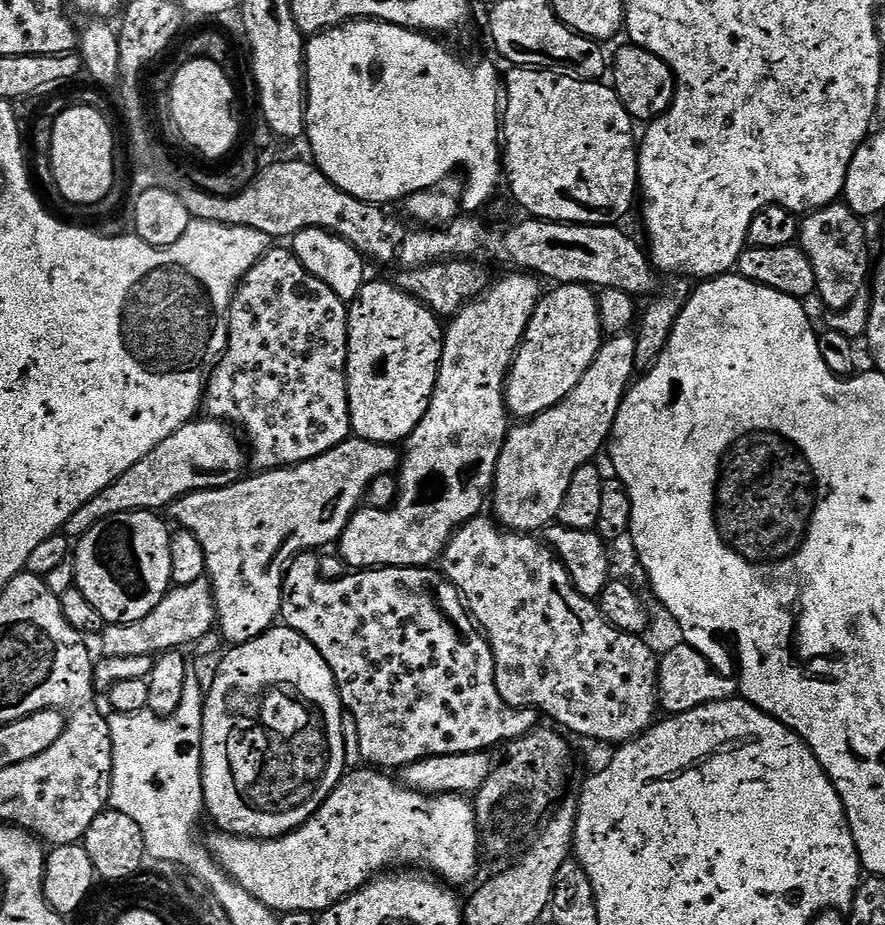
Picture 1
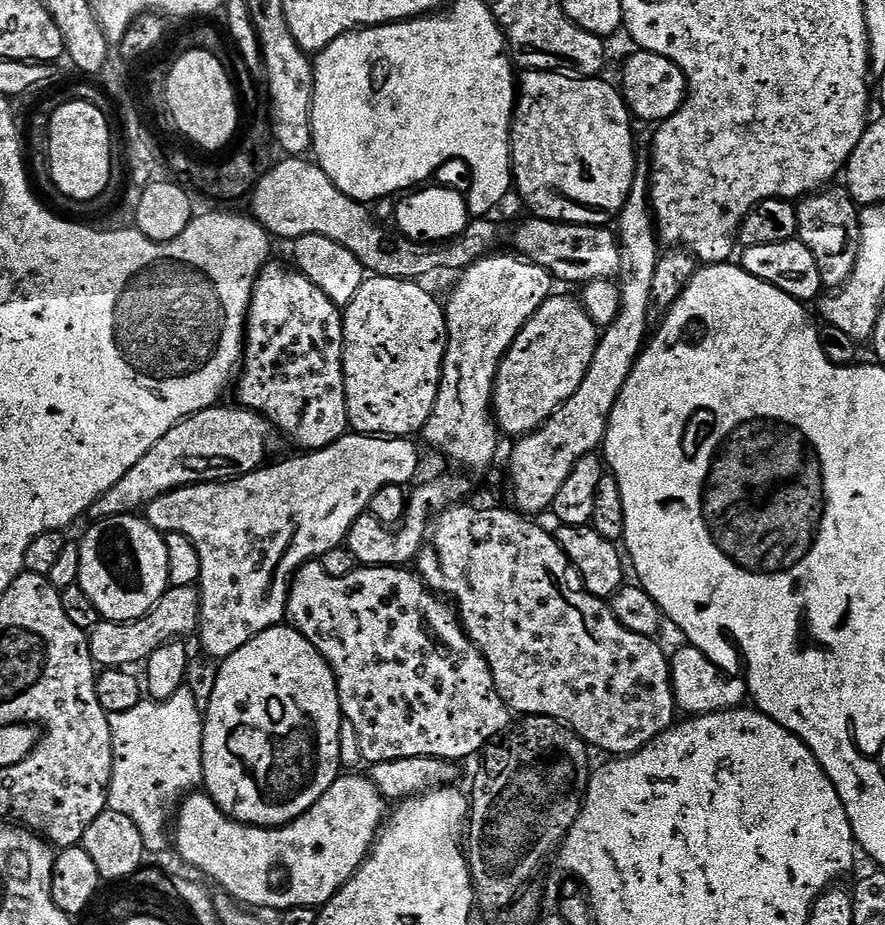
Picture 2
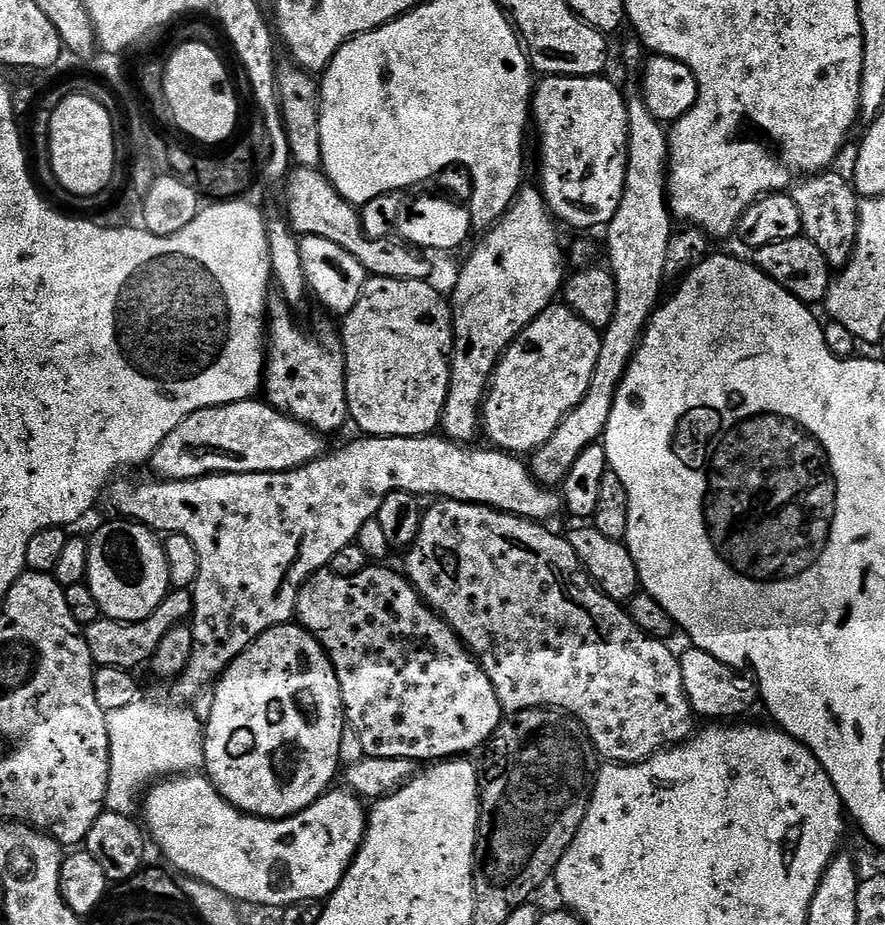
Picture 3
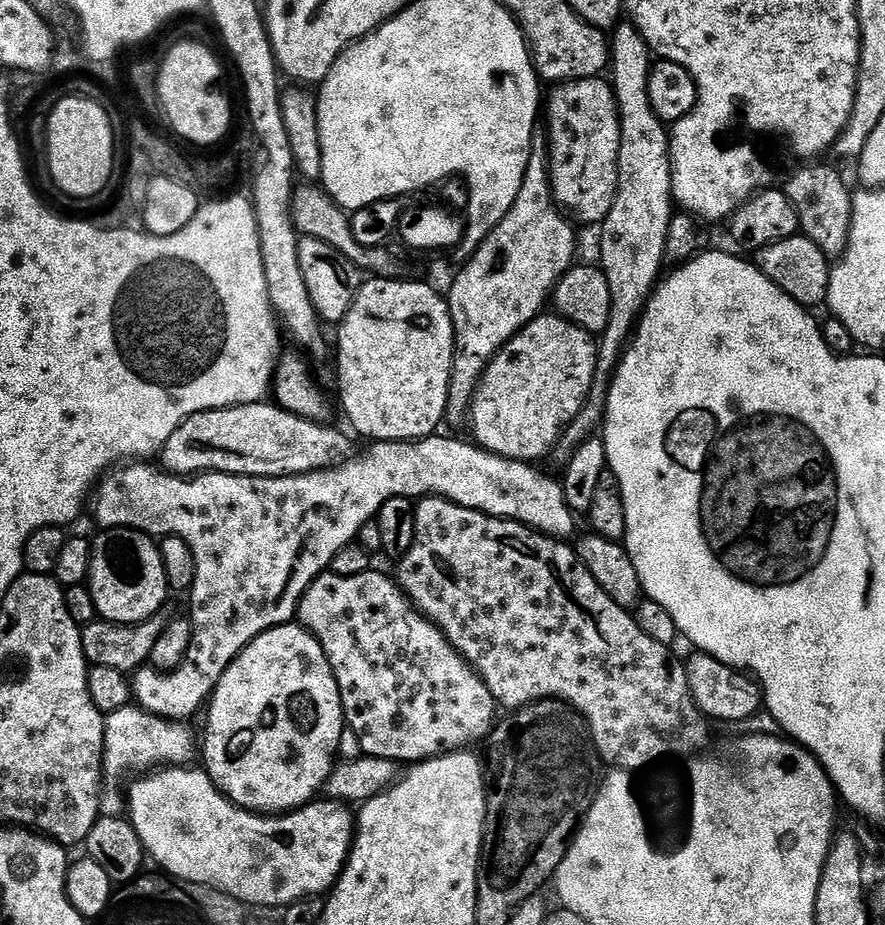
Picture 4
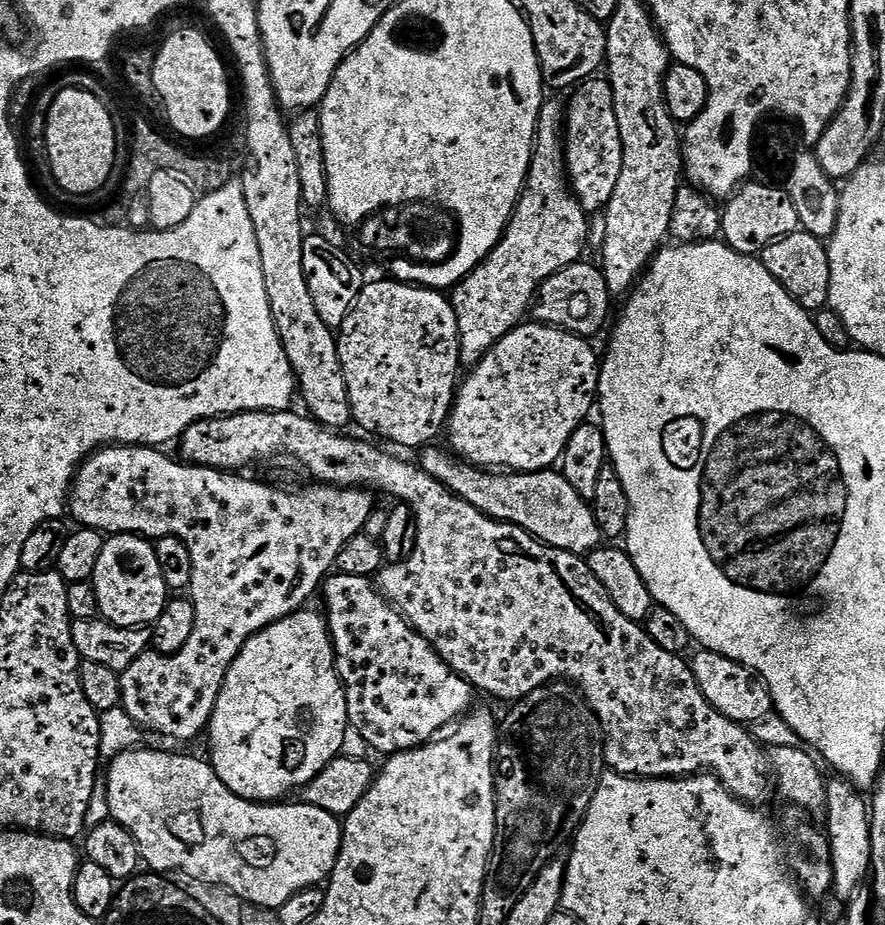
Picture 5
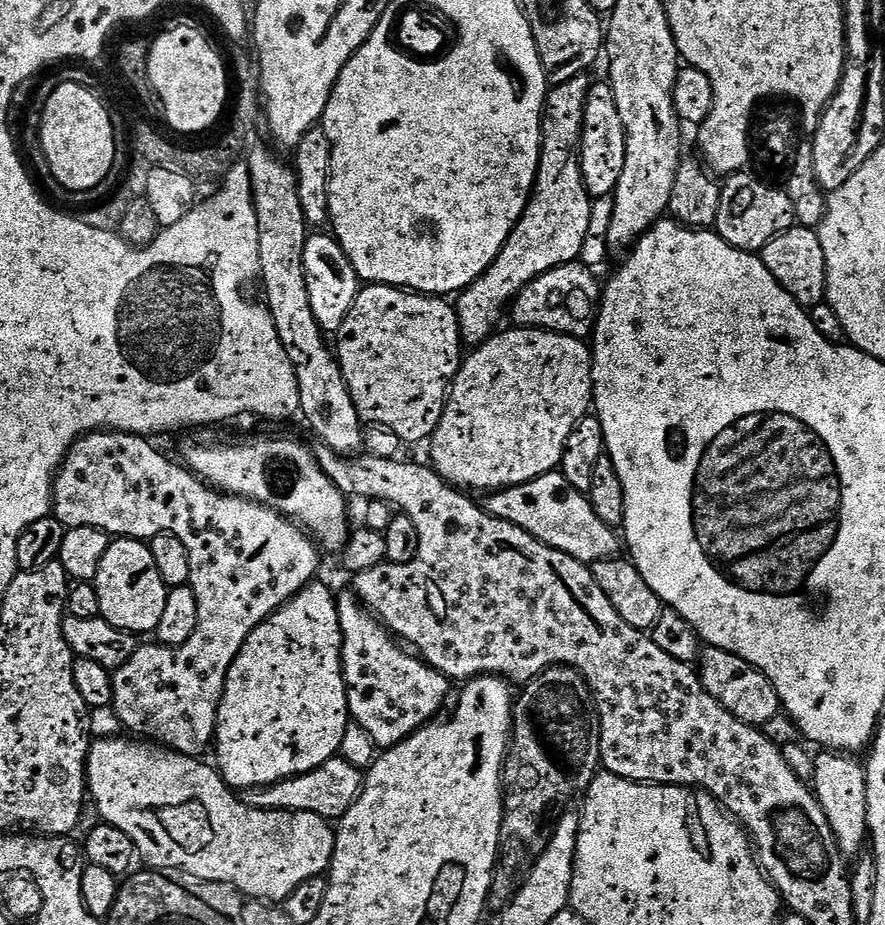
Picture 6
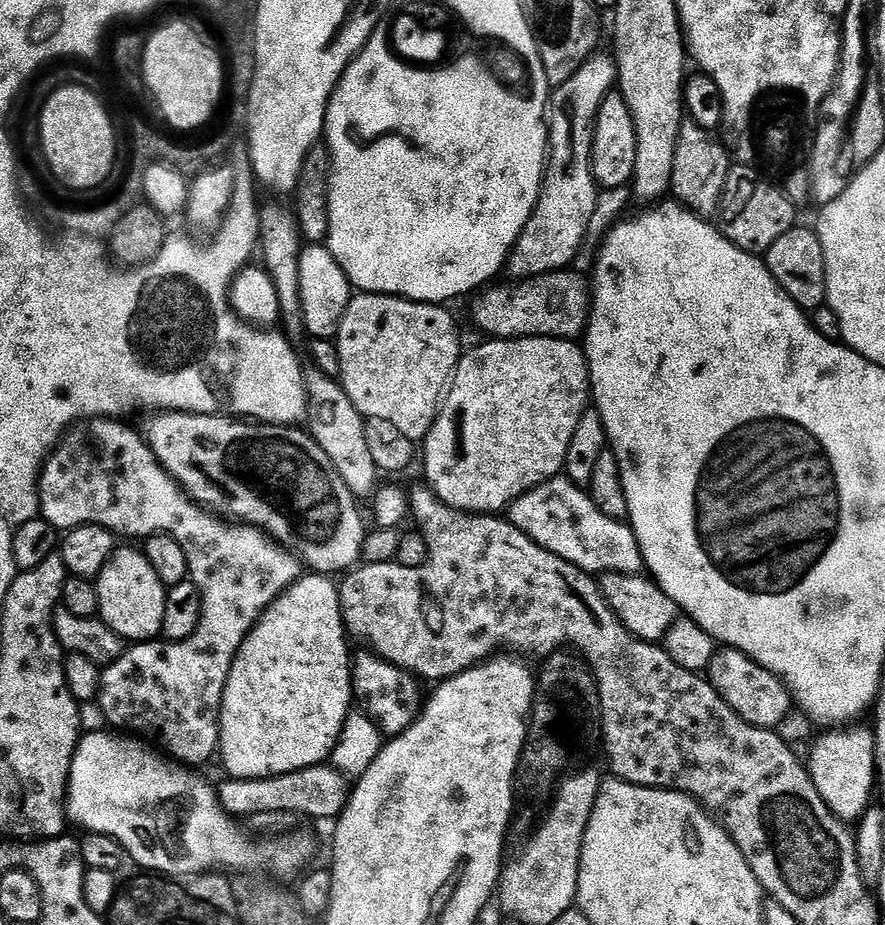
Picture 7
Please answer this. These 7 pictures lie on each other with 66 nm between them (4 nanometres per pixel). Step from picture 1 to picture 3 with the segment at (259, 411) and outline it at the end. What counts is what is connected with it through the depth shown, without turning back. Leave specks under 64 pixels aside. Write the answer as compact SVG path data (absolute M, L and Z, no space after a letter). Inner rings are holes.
M269 299L266 309L266 363L262 381L262 396L267 403L284 415L313 428L315 432L329 434L336 432L345 423L349 423L348 395L344 385L344 345L341 337L328 336L323 340L320 336L311 336L296 325L292 317L293 309L283 299Z

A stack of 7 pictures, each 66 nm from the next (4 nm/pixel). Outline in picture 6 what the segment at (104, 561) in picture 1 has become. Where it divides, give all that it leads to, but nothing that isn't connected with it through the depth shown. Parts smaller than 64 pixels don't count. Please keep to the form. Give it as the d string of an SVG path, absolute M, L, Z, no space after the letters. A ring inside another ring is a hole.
M113 539L102 558L102 566L98 566L94 583L103 620L133 634L155 633L169 588L162 582L162 574L158 574L158 566L154 566L154 554L150 554L143 539Z

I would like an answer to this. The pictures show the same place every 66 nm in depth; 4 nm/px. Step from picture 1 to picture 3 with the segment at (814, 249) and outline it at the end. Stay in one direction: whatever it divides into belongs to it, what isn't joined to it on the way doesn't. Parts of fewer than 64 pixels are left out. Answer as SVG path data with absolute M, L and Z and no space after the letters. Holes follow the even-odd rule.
M825 170L807 178L797 179L790 194L794 198L794 206L798 206L798 214L802 214L804 239L814 242L814 246L818 246L818 250L822 250L828 265L839 270L847 264L848 259L852 256L852 251L856 249L856 227L860 221L860 200L849 177L845 173L843 176L842 173L836 171Z

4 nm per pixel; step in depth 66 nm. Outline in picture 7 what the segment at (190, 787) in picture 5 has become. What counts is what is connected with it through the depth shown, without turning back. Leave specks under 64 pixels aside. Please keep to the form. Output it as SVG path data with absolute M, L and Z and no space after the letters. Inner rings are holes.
M112 730L85 731L76 745L68 775L67 819L71 823L73 820L81 824L85 833L113 836L123 846L131 863L133 860L144 867L141 869L168 878L176 878L172 877L176 875L191 878L217 870L233 874L240 868L265 868L272 876L299 877L309 867L308 859L316 848L310 833L296 832L293 836L280 836L277 840L255 840L247 836L220 804L217 789L212 784L208 785L196 772L199 771L195 767L169 758L163 751L135 735L117 734Z

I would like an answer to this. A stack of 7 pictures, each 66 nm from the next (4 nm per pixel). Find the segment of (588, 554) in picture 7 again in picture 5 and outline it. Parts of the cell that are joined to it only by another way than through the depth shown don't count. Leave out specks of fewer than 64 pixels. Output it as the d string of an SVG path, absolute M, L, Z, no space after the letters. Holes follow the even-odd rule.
M428 446L423 449L424 457L418 460L421 468L430 478L434 478L440 484L444 484L455 496L461 500L470 502L479 512L484 512L493 520L499 520L505 524L513 524L522 530L526 530L535 536L544 544L551 548L561 548L567 552L577 554L587 554L593 552L595 548L601 547L602 537L600 527L598 526L594 514L592 513L589 501L582 497L566 482L563 474L556 470L545 470L542 472L512 472L505 474L500 470L485 470L479 466L473 466L459 458L451 451L436 448L437 446Z

